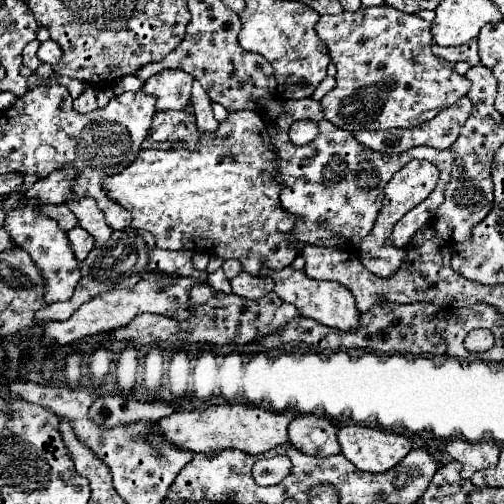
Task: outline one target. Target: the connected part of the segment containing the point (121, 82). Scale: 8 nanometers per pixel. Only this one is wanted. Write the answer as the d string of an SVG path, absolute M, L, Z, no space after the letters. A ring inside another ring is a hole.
M125 75L125 77L121 77L121 79L115 81L113 93L119 95L119 93L125 93L125 91L139 91L139 89L141 89L141 83L143 83L143 81L137 79L135 75Z

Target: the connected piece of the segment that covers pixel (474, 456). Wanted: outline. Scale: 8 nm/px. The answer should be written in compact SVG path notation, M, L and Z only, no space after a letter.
M455 439L445 443L445 453L463 465L461 477L469 479L475 471L493 467L499 459L497 443L469 443L463 439Z

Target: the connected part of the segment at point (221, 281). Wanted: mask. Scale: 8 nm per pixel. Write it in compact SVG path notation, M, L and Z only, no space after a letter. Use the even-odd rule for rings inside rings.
M217 269L215 273L209 275L207 279L209 287L213 287L215 291L221 291L221 293L231 293L231 285L229 285L229 279L225 277L225 273L221 269Z

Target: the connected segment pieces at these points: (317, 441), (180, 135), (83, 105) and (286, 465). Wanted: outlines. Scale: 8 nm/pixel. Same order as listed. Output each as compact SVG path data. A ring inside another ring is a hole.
M299 415L289 423L289 443L307 453L329 457L339 453L337 429L325 419L317 415Z
M159 111L153 117L143 149L167 149L175 141L189 143L189 149L195 147L199 129L195 125L195 115L189 111Z
M85 83L85 91L73 101L75 111L79 113L89 113L93 109L97 109L97 89L89 83Z
M275 455L271 459L259 459L255 463L255 481L257 485L275 485L281 483L291 469L291 461L285 455Z

